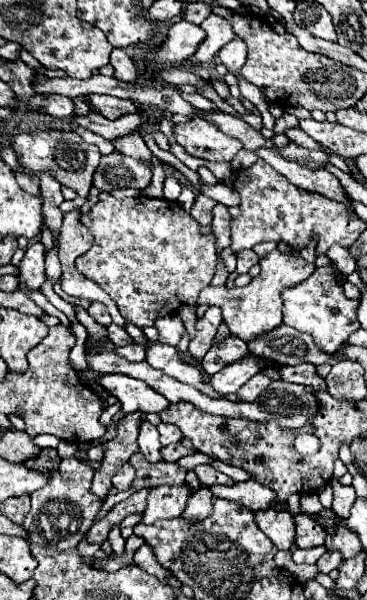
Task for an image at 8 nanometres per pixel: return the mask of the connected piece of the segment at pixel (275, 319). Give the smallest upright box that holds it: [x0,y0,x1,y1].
[197,249,315,341]

